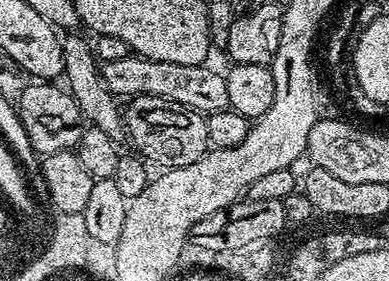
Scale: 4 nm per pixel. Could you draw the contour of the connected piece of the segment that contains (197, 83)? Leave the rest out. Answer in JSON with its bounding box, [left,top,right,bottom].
[99,53,229,113]

